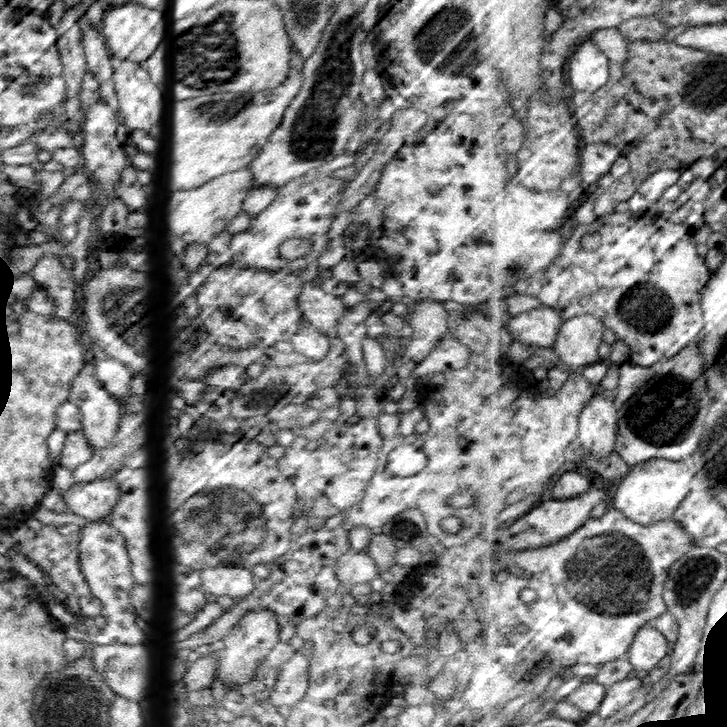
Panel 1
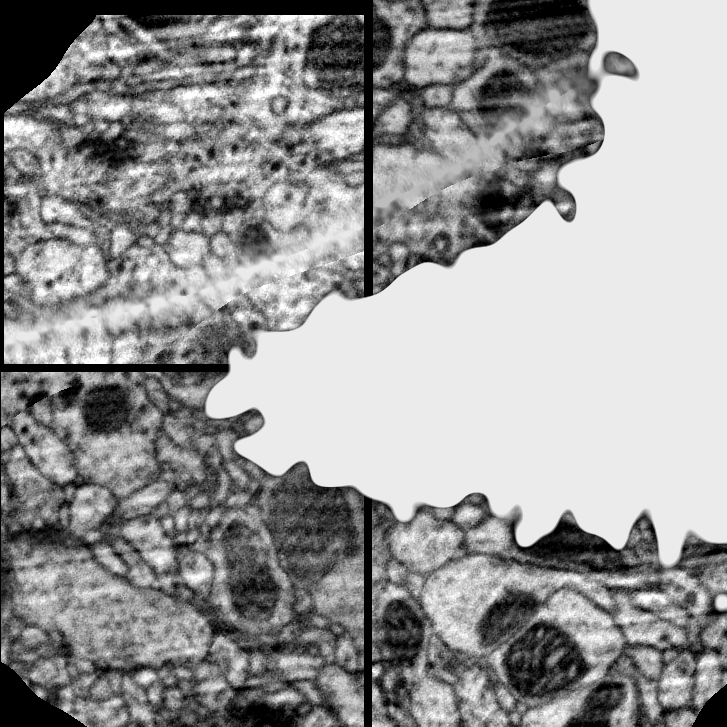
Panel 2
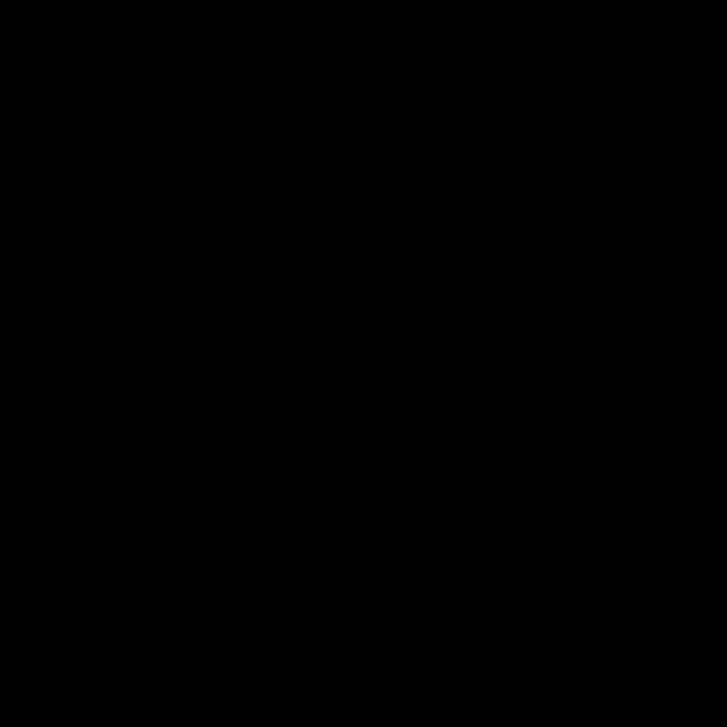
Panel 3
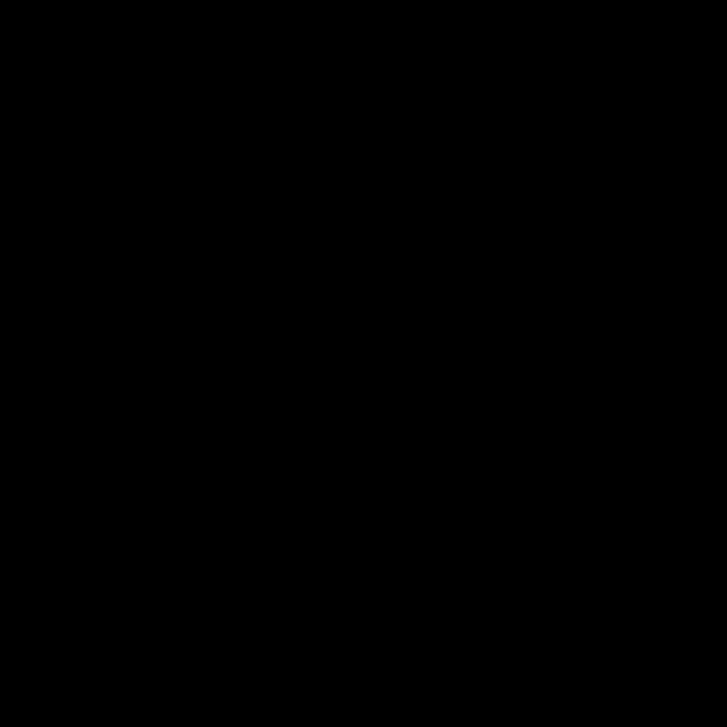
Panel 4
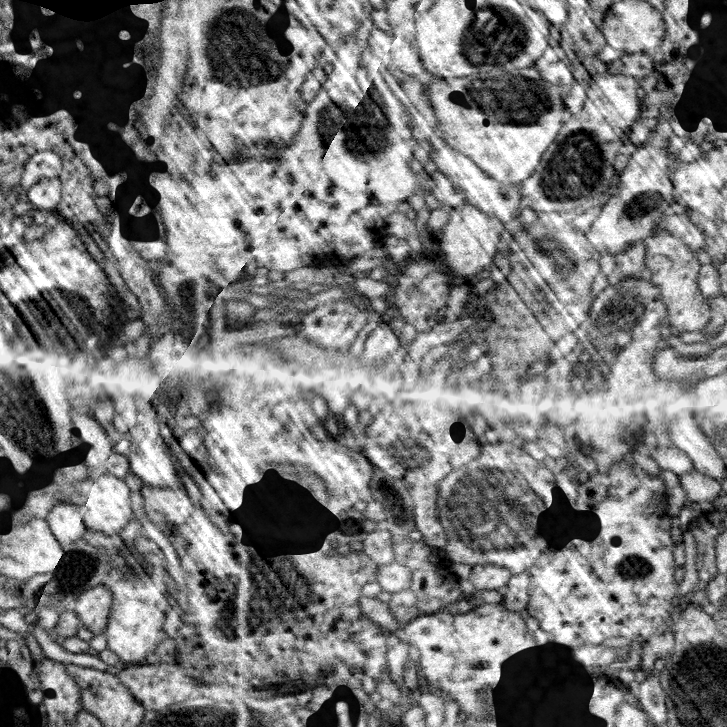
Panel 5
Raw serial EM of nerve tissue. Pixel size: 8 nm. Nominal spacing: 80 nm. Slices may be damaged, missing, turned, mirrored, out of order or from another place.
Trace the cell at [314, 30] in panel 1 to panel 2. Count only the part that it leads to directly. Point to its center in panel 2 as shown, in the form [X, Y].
[636, 627]

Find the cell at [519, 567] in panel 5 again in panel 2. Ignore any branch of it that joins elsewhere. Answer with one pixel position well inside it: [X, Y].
[207, 356]

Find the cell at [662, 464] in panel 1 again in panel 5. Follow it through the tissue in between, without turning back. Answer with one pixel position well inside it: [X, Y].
[101, 502]

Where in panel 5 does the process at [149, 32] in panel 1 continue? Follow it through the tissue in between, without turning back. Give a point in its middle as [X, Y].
[633, 26]

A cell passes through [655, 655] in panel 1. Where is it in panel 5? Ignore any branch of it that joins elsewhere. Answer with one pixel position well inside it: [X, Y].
[92, 608]

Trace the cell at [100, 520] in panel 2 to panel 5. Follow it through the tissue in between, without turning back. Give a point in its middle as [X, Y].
[697, 487]

